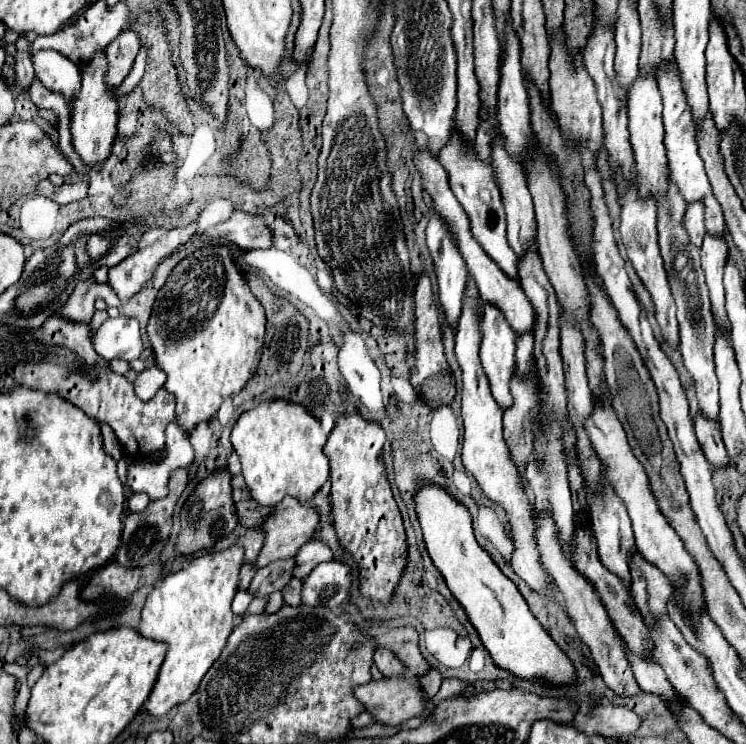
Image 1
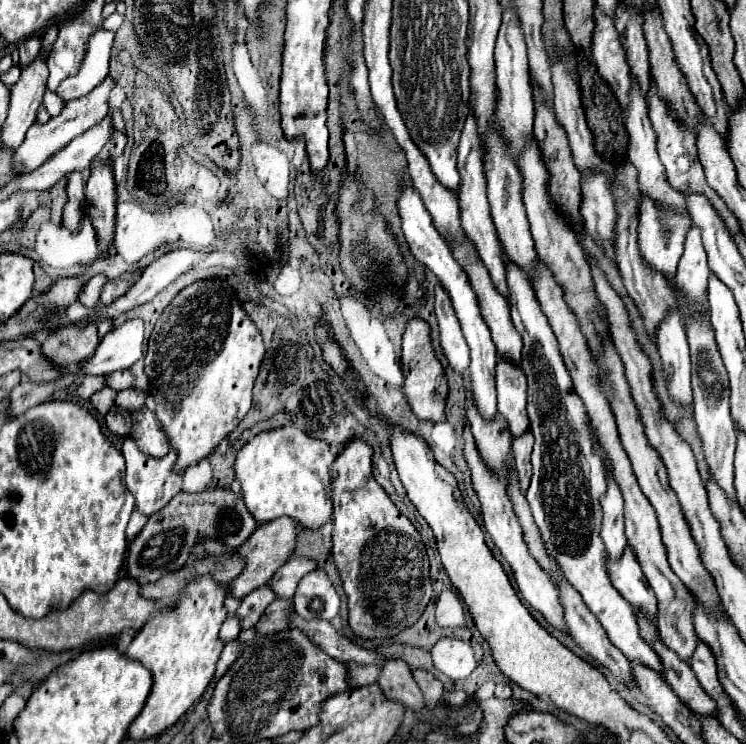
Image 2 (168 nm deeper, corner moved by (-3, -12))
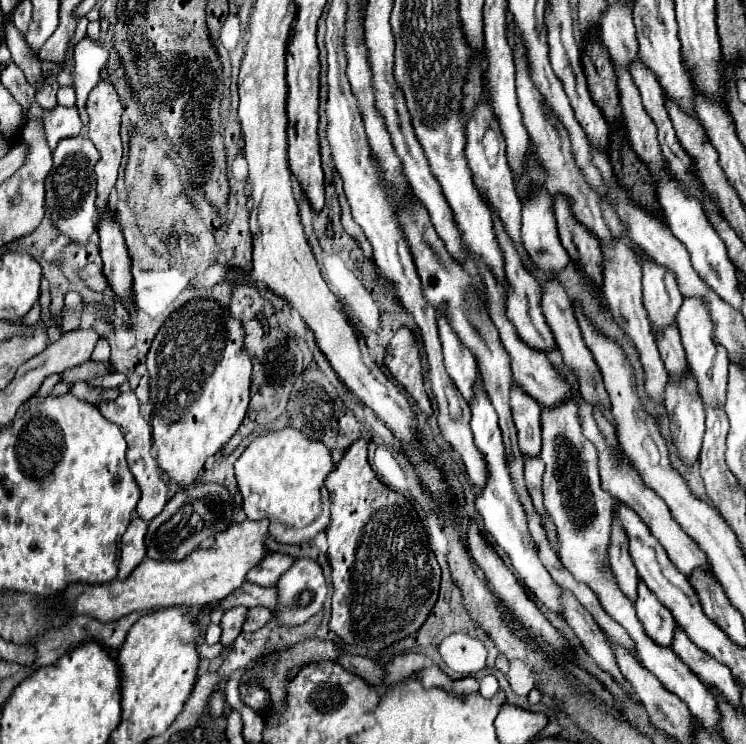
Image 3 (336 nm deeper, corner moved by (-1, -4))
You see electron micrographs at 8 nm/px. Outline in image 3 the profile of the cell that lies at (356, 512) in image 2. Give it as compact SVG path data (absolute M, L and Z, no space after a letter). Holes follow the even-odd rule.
M361 438L351 444L337 468L325 480L331 496L331 524L327 526L329 562L333 580L333 608L329 628L347 644L369 650L383 650L415 634L431 614L441 582L439 562L429 546L427 532L413 504L385 486L367 462L367 442Z

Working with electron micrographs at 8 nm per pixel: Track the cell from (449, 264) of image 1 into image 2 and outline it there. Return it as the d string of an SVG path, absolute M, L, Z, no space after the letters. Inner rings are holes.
M435 286L435 314L439 320L439 332L441 332L441 348L449 360L449 364L465 374L469 368L469 346L467 340L461 332L459 320L453 312L449 294L445 292L445 288Z

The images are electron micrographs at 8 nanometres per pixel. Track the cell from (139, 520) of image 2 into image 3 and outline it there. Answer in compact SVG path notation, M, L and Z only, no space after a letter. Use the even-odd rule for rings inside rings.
M133 516L131 524L127 526L123 538L121 538L121 562L119 562L119 580L125 580L145 558L145 534L147 534L147 522L139 520L139 516Z

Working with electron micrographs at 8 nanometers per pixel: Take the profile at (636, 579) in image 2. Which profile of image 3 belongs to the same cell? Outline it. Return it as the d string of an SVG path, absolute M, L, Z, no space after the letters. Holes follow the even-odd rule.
M643 580L639 582L639 598L635 602L635 608L637 608L637 618L643 624L645 634L655 644L671 648L677 622L671 616L671 612L657 600L657 596L647 588L647 584L643 584Z

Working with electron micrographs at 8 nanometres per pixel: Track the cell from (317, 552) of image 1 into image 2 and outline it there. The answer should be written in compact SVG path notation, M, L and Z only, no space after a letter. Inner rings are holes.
M293 556L285 566L281 566L281 568L277 570L277 576L273 576L271 586L273 586L273 590L279 594L279 598L293 598L299 580L301 580L305 574L313 572L315 568L319 568L315 560Z

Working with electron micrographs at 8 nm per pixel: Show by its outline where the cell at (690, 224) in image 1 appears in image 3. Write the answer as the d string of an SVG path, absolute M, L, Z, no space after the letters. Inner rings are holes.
M685 298L683 306L677 316L677 328L681 332L681 340L687 352L687 362L691 368L693 378L699 386L699 396L705 406L711 408L723 408L727 402L727 372L729 372L729 358L721 344L715 342L711 316L707 316L707 308L703 308L701 300Z

